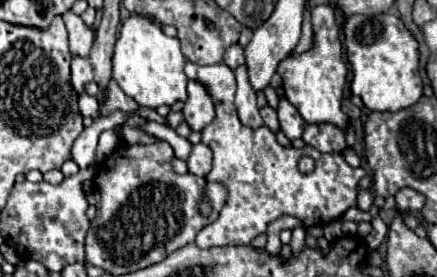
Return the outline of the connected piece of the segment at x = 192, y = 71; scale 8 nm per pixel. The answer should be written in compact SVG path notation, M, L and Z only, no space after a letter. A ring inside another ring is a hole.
M188 61L186 75L188 79L204 83L216 105L216 119L202 131L202 143L210 145L214 151L212 171L206 175L206 181L220 181L228 187L230 193L224 209L220 211L220 217L198 233L198 247L206 249L222 245L248 245L256 235L266 231L268 223L282 215L292 215L306 227L326 225L338 219L348 207L356 205L360 191L358 181L366 175L362 167L350 167L340 153L320 153L312 145L306 145L304 149L282 147L268 127L262 125L252 129L242 125L234 107L236 79L232 69L224 63L200 67ZM256 131L260 131L260 137L254 135ZM302 155L312 155L316 161L316 169L308 175L302 175L296 167Z

